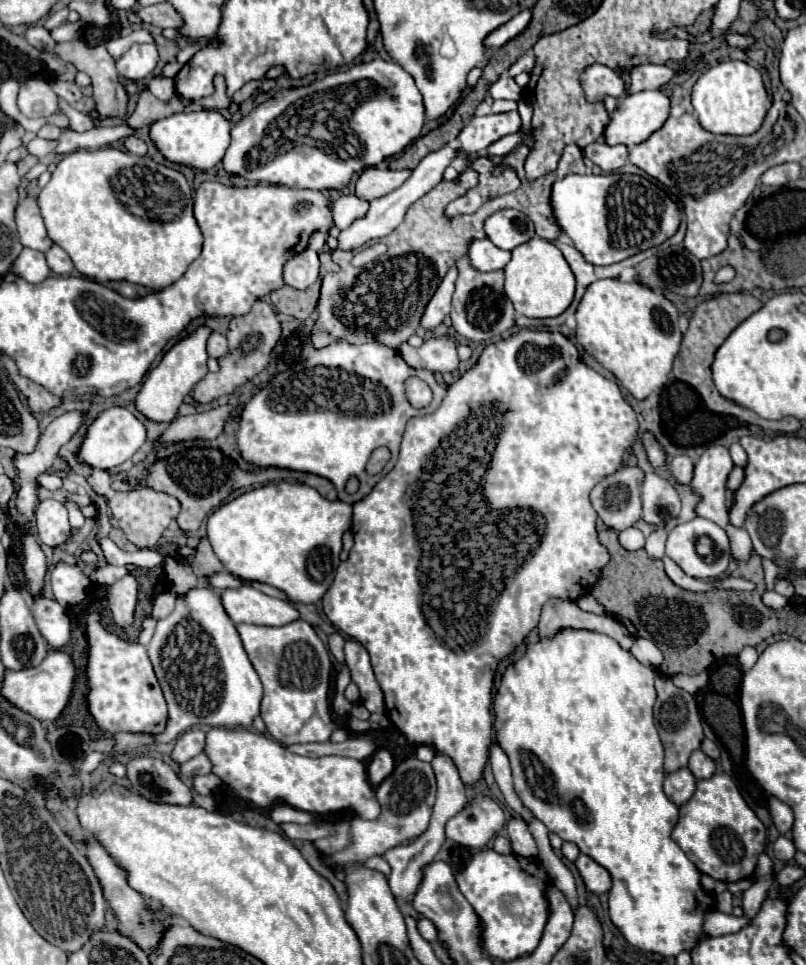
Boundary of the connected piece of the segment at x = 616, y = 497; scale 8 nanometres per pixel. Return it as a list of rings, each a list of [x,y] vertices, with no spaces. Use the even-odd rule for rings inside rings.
[[[623,465],[619,471],[595,485],[591,491],[591,503],[607,527],[623,531],[641,519],[643,479],[643,469]]]

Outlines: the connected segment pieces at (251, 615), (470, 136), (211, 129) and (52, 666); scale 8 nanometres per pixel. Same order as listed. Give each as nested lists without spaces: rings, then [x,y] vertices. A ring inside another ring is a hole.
[[[255,587],[225,589],[221,599],[227,615],[235,623],[287,625],[299,619],[299,611],[291,603],[265,595]]]
[[[517,111],[473,117],[457,137],[461,141],[459,149],[465,155],[471,155],[471,153],[481,155],[491,143],[495,143],[505,135],[517,133],[519,129],[521,129],[521,117]]]
[[[203,109],[203,111],[191,111],[191,113],[177,113],[167,119],[161,119],[151,125],[149,135],[151,135],[153,143],[157,145],[157,151],[165,159],[207,171],[223,159],[223,155],[231,143],[229,131],[231,131],[229,119],[225,119],[219,111]]]
[[[53,651],[45,657],[45,661],[39,667],[23,669],[17,673],[5,671],[5,697],[9,697],[13,705],[17,705],[19,709],[25,709],[39,721],[57,719],[71,699],[71,693],[75,687],[75,673],[77,669],[73,665],[71,655],[67,655],[65,651]]]

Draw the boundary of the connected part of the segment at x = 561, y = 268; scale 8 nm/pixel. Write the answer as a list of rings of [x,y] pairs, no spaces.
[[[533,237],[513,249],[511,261],[505,265],[505,293],[513,301],[517,313],[531,319],[549,319],[561,315],[573,301],[575,275],[563,253],[549,241]]]

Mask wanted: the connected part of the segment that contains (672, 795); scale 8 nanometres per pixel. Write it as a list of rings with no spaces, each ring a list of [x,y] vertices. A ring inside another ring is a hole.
[[[683,767],[683,769],[679,769],[679,771],[675,771],[675,773],[669,773],[669,775],[665,777],[663,791],[665,791],[665,795],[679,807],[679,805],[683,805],[685,801],[689,801],[689,797],[693,795],[695,783],[697,783],[697,779],[693,777],[693,773],[691,773],[687,767]]]

